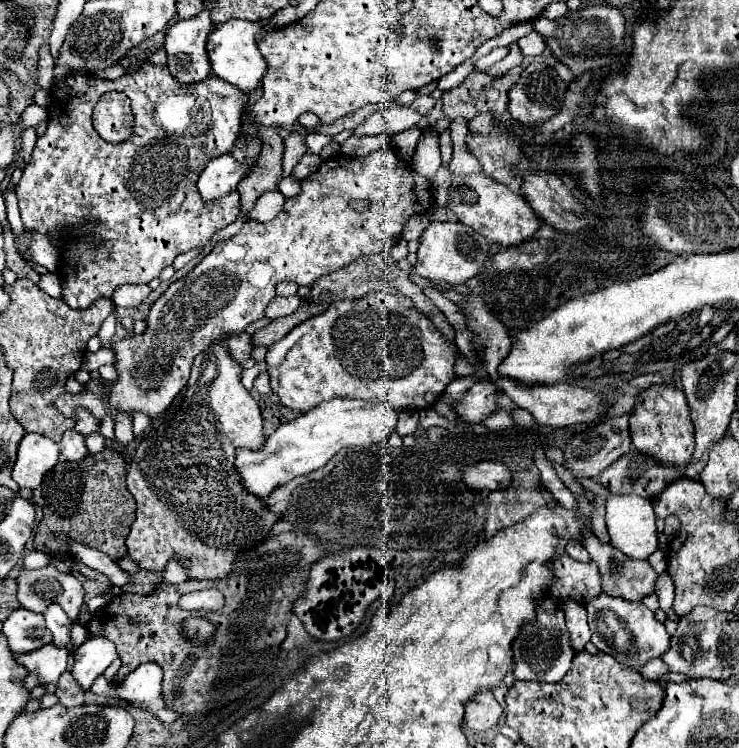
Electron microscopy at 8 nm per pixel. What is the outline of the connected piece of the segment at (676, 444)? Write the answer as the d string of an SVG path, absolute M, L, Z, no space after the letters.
M653 384L637 396L637 404L629 416L629 432L635 448L645 454L655 454L655 460L661 464L683 466L695 450L685 394L673 384Z

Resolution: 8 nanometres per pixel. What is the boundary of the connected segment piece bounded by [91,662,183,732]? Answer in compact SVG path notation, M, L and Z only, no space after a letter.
M147 662L147 664L141 664L139 668L135 668L133 672L129 672L119 682L99 676L93 682L91 692L99 694L99 696L107 696L107 698L119 698L119 700L129 702L135 708L147 710L163 724L165 730L173 732L175 722L181 720L183 714L165 708L163 692L159 686L161 680L163 680L163 670L155 662Z

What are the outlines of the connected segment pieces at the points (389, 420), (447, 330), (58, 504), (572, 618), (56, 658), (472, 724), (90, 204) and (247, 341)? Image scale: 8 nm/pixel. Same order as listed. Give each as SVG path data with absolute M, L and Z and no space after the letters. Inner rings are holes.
M331 398L319 404L293 422L281 424L273 436L265 440L263 450L251 452L247 448L237 452L235 466L243 478L243 486L257 496L269 496L277 486L287 484L295 476L309 474L323 468L341 448L361 450L371 444L383 444L395 432L399 410L383 400Z
M383 252L383 254L361 256L359 260L353 260L349 266L339 268L339 270L327 274L327 276L321 276L321 278L311 286L311 300L309 300L309 298L303 298L303 300L301 300L301 306L299 306L293 314L283 316L283 318L277 318L277 320L273 320L269 326L265 326L263 330L257 330L257 332L253 334L253 344L271 346L271 344L275 344L277 340L281 340L281 338L283 338L291 328L295 328L297 324L305 322L307 318L311 318L311 316L315 316L315 314L325 312L325 310L333 304L333 300L337 302L337 300L343 300L343 298L351 298L351 300L353 300L353 298L363 298L367 292L373 292L373 290L377 290L377 288L387 288L387 286L391 286L391 288L395 288L395 290L399 290L399 292L411 298L415 307L431 318L433 325L443 334L444 338L452 342L455 341L455 331L449 325L443 313L432 304L431 300L423 293L423 290L421 290L419 286L415 286L415 284L409 280L409 276L405 276L403 270L397 270L397 268L391 270L391 254L389 254L389 252Z
M107 442L95 456L85 456L77 462L59 462L47 472L43 484L33 490L33 502L43 510L43 518L35 534L35 550L51 558L73 560L71 550L55 542L55 536L69 536L77 544L95 548L113 560L125 556L125 538L135 522L135 500L125 486L125 454L115 442Z
M567 598L563 602L563 612L565 612L565 618L567 618L567 630L571 634L571 642L575 644L575 650L581 652L585 648L585 644L591 640L585 604L581 604L573 598Z
M47 644L35 652L17 656L17 660L29 672L39 672L41 682L47 686L51 682L57 682L59 676L65 672L67 652L63 652L63 648L55 648L55 644Z
M477 692L465 704L463 724L475 732L487 732L497 726L501 712L503 708L499 706L499 702L493 698L491 692Z
M143 62L139 66L137 72L131 72L131 74L125 74L117 80L103 80L103 78L97 78L97 76L91 76L91 74L85 74L85 72L75 72L75 74L67 74L63 76L51 90L49 94L51 102L47 106L47 112L49 112L49 122L47 122L47 132L43 136L37 138L37 144L35 144L35 150L33 150L33 158L31 162L27 164L27 168L23 170L23 176L21 176L21 182L17 186L17 200L19 200L19 212L21 212L21 220L23 220L23 226L31 232L57 232L61 236L61 246L59 246L59 266L57 266L57 274L61 278L61 288L63 288L63 302L69 304L71 308L75 310L83 310L87 308L89 304L93 304L97 298L109 298L113 294L115 288L123 286L123 284L149 284L153 278L157 278L161 274L163 268L171 266L175 256L195 248L195 246L205 246L211 242L211 236L215 232L219 232L221 228L225 228L227 224L235 222L237 216L239 216L239 194L233 190L217 200L211 200L211 202L205 202L197 190L197 180L203 172L203 168L207 166L209 160L221 156L221 154L227 154L231 150L231 146L235 144L235 140L239 138L239 132L241 132L241 114L243 114L243 108L249 104L249 96L245 92L239 92L235 86L219 80L217 76L209 76L207 80L201 80L201 82L195 82L195 84L181 84L177 82L169 68L163 66L163 64L153 64L153 62ZM111 90L117 90L117 92L123 92L129 96L131 100L131 106L133 106L133 116L135 116L135 122L133 122L133 134L125 140L125 142L119 142L119 144L109 144L105 142L93 128L91 124L91 104L97 104L99 98L105 94L105 92L111 92ZM85 236L99 236L99 240L105 240L109 242L111 246L111 258L105 262L105 266L95 266L89 262L87 258L87 250L85 250L85 244L89 242L89 238Z
M229 338L227 342L227 350L231 354L231 358L241 366L241 368L247 368L253 364L253 344L251 344L251 338Z

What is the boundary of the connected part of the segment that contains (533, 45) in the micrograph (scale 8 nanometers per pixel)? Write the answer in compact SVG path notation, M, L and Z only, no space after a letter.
M529 32L527 36L523 36L519 40L519 48L521 48L521 54L527 58L527 56L539 56L539 54L543 54L547 46L543 46L543 40L541 40L539 34Z

